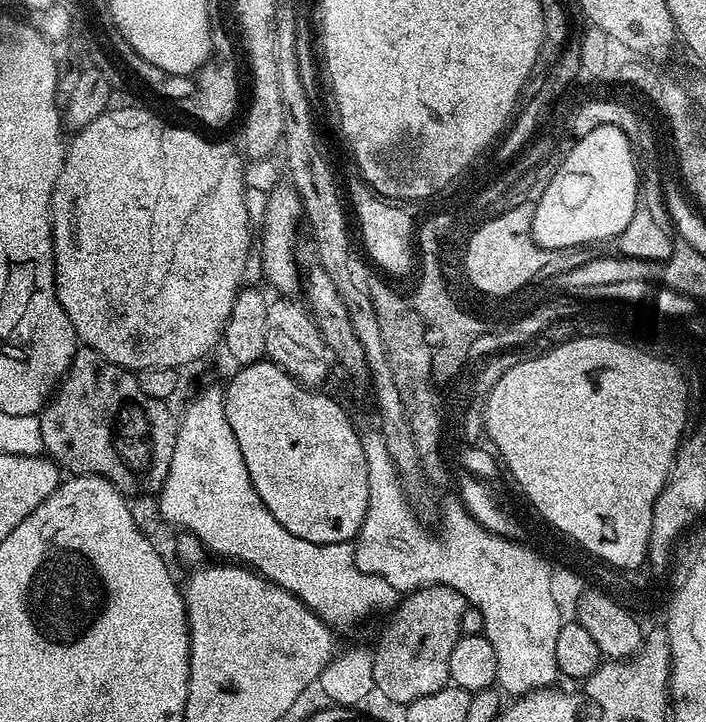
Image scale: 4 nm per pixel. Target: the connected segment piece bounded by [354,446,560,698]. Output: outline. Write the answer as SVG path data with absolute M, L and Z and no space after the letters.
M372 446L365 447L364 453L366 454L366 462L368 463L368 505L366 506L366 518L360 527L360 534L354 541L356 549L356 565L358 570L362 570L365 574L374 574L378 578L386 578L386 582L390 582L390 586L397 594L407 594L414 592L418 588L425 588L431 584L441 584L442 586L450 586L454 590L458 590L458 594L462 594L467 598L469 605L474 606L482 614L484 619L483 635L488 637L490 646L494 646L494 658L498 658L498 674L496 675L496 684L499 685L505 693L509 692L509 697L515 698L524 696L527 692L536 692L539 688L551 688L557 683L558 673L556 670L556 659L554 658L554 649L558 642L558 630L560 627L557 625L556 607L552 604L552 595L549 593L548 587L548 572L545 572L544 564L541 564L540 559L530 552L524 551L522 548L517 548L513 544L504 543L502 540L497 540L492 537L489 530L484 528L478 521L475 520L466 510L463 503L459 499L449 499L442 508L442 521L444 520L444 533L441 534L440 540L436 536L431 536L425 526L419 519L416 518L414 512L410 510L405 496L405 485L402 481L400 472L397 471L396 464L392 460L391 454L386 447Z

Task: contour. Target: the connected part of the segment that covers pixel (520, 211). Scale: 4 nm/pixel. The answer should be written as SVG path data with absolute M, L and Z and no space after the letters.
M533 205L519 206L509 212L509 216L488 224L472 240L472 252L468 252L468 268L472 268L472 280L480 283L480 288L488 288L488 292L507 291L515 288L516 284L531 285L532 279L542 275L548 267L552 267L552 270L567 270L582 266L580 256L584 256L584 252L577 248L569 248L566 254L561 255L559 251L540 246L532 231L533 211Z

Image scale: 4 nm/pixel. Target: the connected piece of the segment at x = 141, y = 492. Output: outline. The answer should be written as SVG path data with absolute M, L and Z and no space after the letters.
M77 347L74 358L70 362L63 380L60 381L56 391L52 393L48 403L44 405L39 413L44 452L51 459L55 460L65 473L72 476L101 476L110 481L119 492L124 493L125 497L128 498L133 498L132 496L144 496L147 492L156 494L164 487L164 479L170 470L170 458L174 458L174 442L176 441L176 429L178 427L177 417L175 415L172 417L172 412L168 409L169 405L158 398L150 398L150 394L145 394L142 386L138 386L136 377L137 373L130 372L128 369L118 366L106 358L102 358L102 354L98 354L93 348Z

